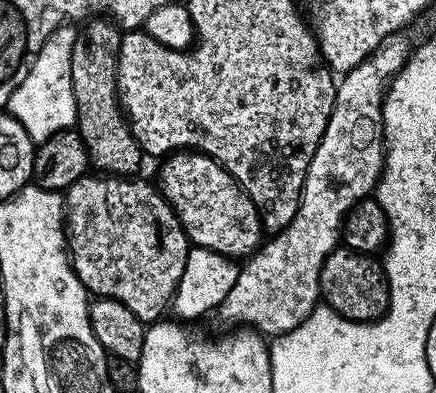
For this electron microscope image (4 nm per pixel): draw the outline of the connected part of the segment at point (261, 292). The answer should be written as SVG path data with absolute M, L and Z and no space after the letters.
M404 32L390 35L370 57L358 64L358 68L354 68L337 81L336 99L330 112L330 120L326 124L326 132L314 152L314 160L310 160L306 168L306 180L298 212L294 212L294 220L290 220L290 224L282 233L269 237L260 249L241 265L238 280L234 280L234 288L230 288L230 296L226 296L226 300L218 308L218 315L220 314L222 321L243 324L265 336L279 336L298 328L302 320L306 320L306 316L310 316L310 312L321 301L322 264L341 241L344 218L350 212L350 208L354 208L354 204L358 204L375 191L380 175L384 173L384 95L388 92L389 82L405 66L409 54L414 49L414 42L411 42L408 36Z

